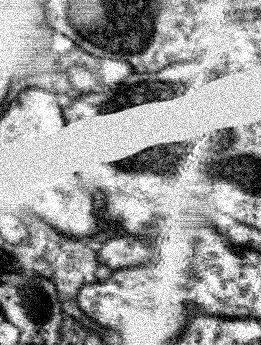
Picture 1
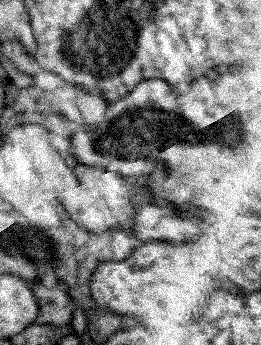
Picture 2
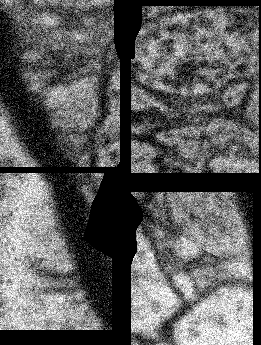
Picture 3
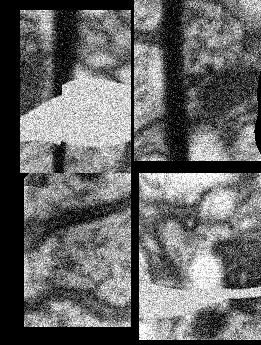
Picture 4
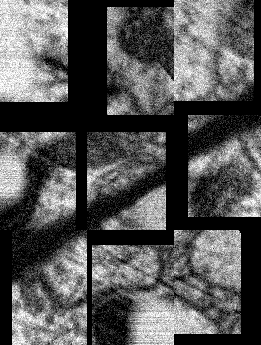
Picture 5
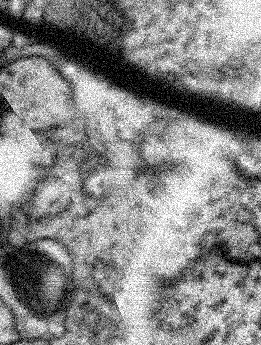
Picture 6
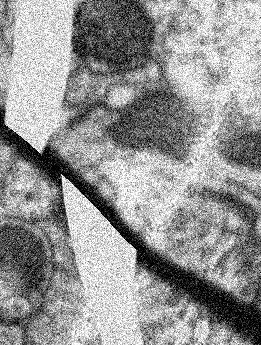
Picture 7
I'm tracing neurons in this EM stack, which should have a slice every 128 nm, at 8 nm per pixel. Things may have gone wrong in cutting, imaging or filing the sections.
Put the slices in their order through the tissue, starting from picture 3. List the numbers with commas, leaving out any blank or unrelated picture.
3, 4, 7, 6, 1, 2, 5

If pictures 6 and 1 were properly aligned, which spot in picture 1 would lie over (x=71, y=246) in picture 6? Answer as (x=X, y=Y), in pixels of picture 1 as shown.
(x=57, y=274)

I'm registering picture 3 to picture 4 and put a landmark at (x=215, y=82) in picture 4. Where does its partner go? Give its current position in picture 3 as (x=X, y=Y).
(x=176, y=95)

